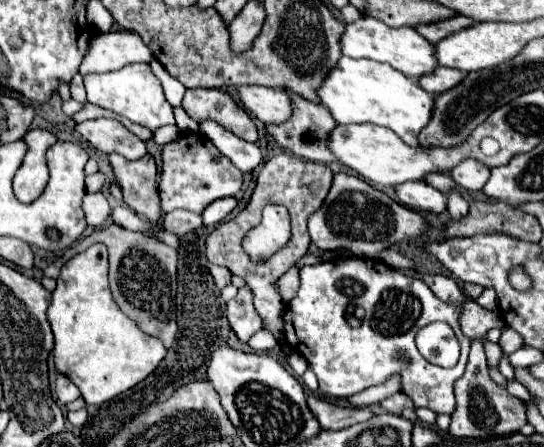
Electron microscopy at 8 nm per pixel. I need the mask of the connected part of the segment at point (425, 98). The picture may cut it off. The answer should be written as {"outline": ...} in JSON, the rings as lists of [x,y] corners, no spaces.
{"outline":[[[347,56],[339,60],[339,66],[335,66],[335,70],[327,76],[327,82],[323,82],[319,88],[319,98],[339,124],[369,122],[385,126],[409,146],[420,146],[417,134],[423,126],[427,126],[435,104],[435,96],[425,92],[417,80],[407,78],[389,64],[375,60],[353,60]]]}

